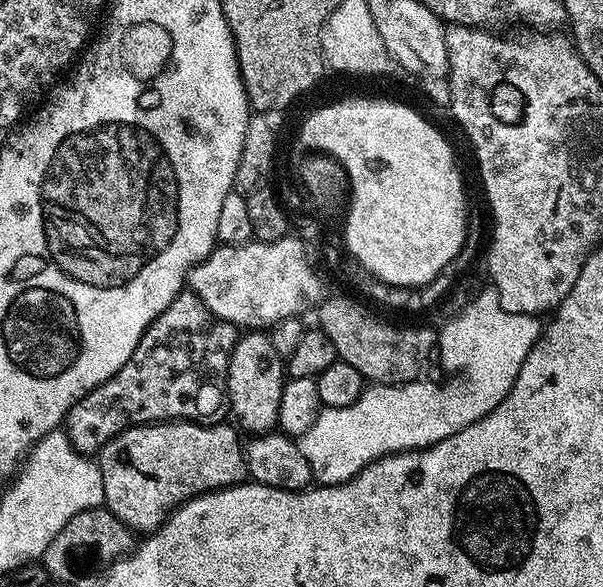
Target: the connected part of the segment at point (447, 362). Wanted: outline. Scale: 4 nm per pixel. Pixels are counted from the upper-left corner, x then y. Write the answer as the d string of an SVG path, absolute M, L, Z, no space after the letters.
M486 287L474 296L445 326L439 329L439 357L441 365L450 373L446 381L407 381L403 385L370 384L361 392L359 399L349 407L322 408L321 413L307 427L299 439L303 455L313 472L317 485L341 485L351 480L365 465L385 457L388 453L400 453L407 449L425 449L428 445L463 431L471 423L483 419L511 391L521 370L521 364L541 337L542 322L532 313L512 313L499 303L496 289Z

